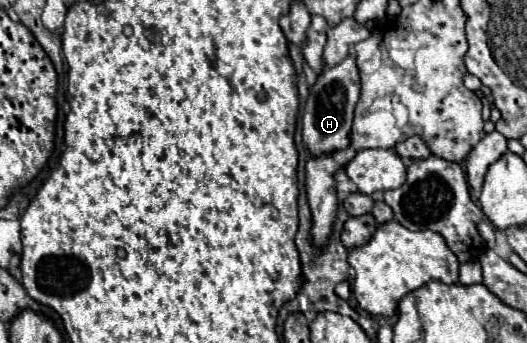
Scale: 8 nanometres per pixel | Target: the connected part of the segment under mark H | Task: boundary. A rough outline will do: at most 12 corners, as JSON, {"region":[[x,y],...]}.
{"region":[[356,55],[324,69],[302,119],[312,155],[346,149],[360,97]]}

